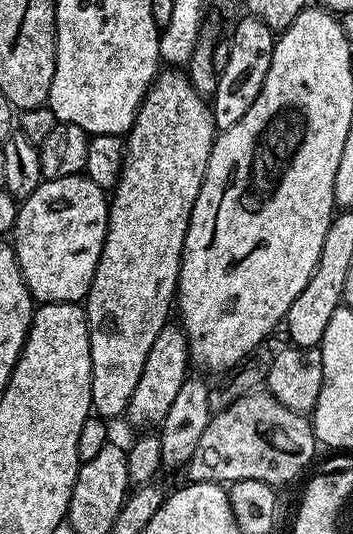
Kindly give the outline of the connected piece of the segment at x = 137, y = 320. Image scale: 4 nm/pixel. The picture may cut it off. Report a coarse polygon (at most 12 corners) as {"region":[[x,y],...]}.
{"region":[[160,71],[85,301],[91,407],[122,417],[172,315],[216,135]]}

